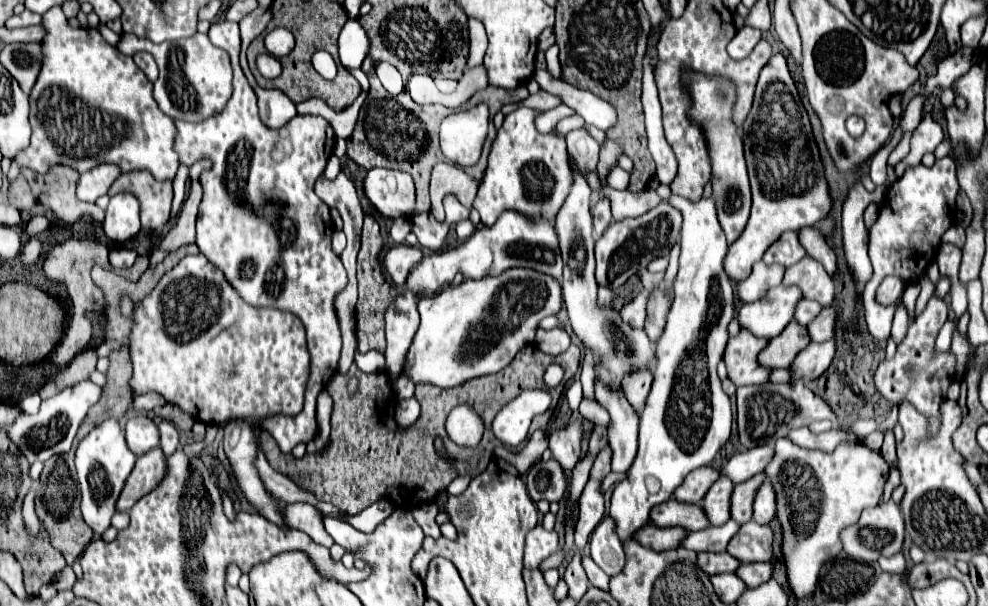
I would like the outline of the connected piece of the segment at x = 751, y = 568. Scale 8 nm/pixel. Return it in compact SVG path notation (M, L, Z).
M742 563L736 569L736 575L752 589L752 587L758 587L770 579L772 565L770 563L746 563L746 565Z

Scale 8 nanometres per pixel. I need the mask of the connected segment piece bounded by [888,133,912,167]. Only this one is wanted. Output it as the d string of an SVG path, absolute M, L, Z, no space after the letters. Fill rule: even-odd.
M908 133L908 135L906 135L906 137L904 137L904 139L902 139L894 149L892 149L892 153L888 155L888 165L890 165L890 167L896 167L896 165L898 165L898 163L908 155L910 135L912 135L912 133Z

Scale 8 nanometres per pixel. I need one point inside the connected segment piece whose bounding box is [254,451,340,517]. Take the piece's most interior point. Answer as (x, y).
(280, 487)

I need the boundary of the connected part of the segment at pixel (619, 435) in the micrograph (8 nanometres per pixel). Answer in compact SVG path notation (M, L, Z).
M594 379L596 401L610 413L608 443L612 449L612 471L628 471L638 449L638 411L620 389Z

